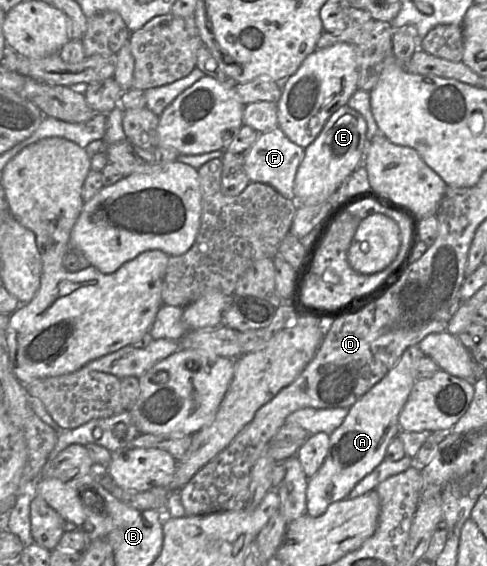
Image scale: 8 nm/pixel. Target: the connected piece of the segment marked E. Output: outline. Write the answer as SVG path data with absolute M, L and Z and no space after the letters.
M348 105L341 106L326 121L317 138L305 148L295 181L294 195L298 205L315 205L326 201L359 167L368 148L367 123Z

